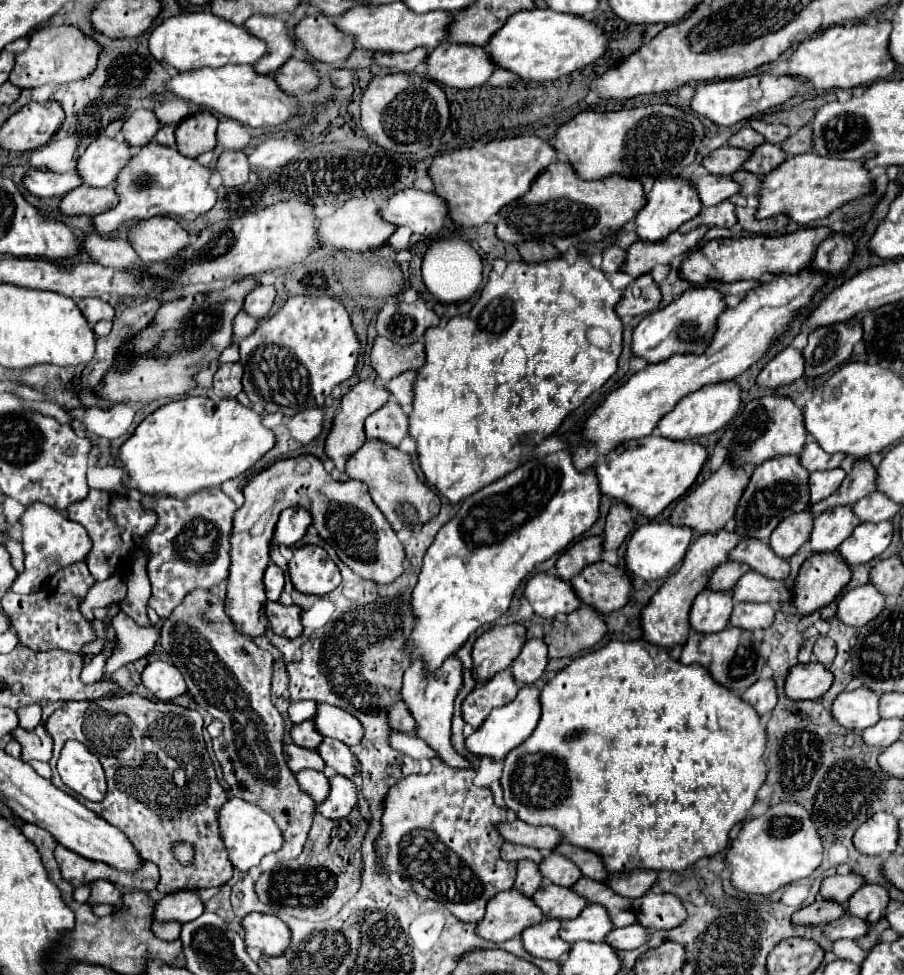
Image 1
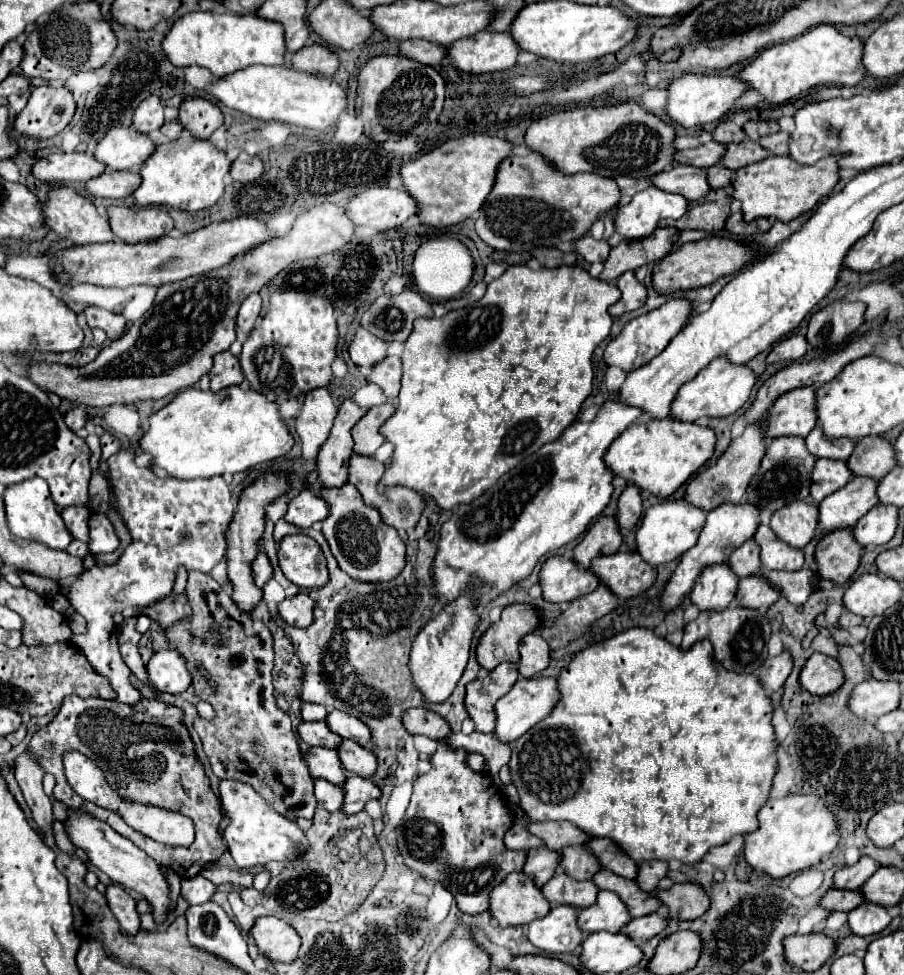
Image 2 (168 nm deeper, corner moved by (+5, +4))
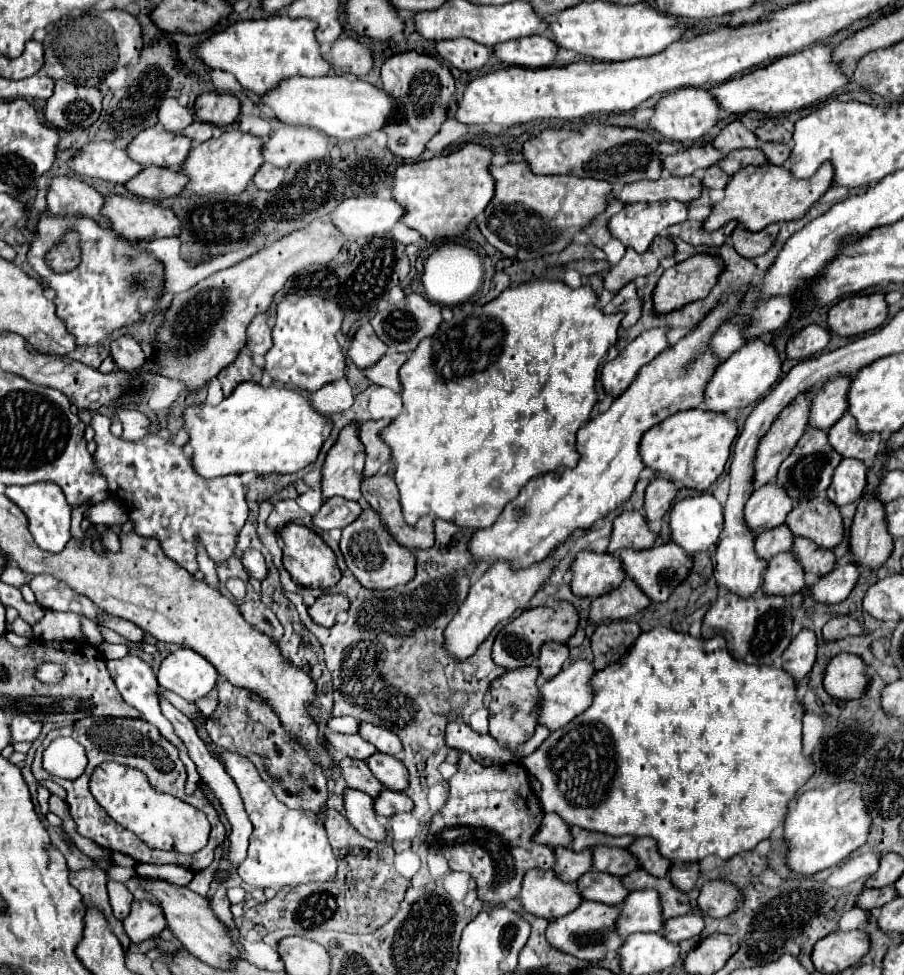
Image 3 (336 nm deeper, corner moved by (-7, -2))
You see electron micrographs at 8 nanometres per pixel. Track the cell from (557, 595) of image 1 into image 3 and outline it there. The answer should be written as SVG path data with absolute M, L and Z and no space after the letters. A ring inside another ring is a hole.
M589 550L579 552L571 570L571 588L577 596L597 598L611 592L625 580L621 558L613 554L597 554Z

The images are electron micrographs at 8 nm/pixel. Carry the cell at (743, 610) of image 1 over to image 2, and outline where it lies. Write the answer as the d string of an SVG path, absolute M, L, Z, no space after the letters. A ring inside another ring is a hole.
M759 574L739 580L735 604L741 608L769 608L779 600L779 592L771 588Z

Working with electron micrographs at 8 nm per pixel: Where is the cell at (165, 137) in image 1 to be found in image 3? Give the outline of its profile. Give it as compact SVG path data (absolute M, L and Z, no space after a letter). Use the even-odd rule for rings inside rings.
M195 120L191 126L187 126L187 128L183 130L183 134L189 136L189 138L193 138L195 144L201 144L201 142L205 142L205 140L209 140L209 138L213 136L213 126L211 126L209 122L199 122L199 120Z

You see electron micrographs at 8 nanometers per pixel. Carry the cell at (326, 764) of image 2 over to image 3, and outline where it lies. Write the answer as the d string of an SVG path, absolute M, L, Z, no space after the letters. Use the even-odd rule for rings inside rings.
M343 758L343 760L339 762L339 766L341 766L341 774L343 774L347 786L365 792L365 794L369 794L371 798L377 798L377 794L381 794L381 790L385 790L385 786L383 786L383 784L373 776L373 772L369 770L367 762Z

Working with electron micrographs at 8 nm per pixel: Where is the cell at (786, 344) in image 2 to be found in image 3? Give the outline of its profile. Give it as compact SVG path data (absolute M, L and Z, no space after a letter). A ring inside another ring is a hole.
M809 324L805 328L801 328L795 338L791 338L787 342L787 356L801 360L801 358L809 358L817 352L821 352L831 340L831 332L827 326L819 326L819 324Z

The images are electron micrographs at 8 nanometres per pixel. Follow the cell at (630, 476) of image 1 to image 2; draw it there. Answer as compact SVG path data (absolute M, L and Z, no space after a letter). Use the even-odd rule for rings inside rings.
M671 418L663 420L645 420L639 426L629 426L621 432L605 452L605 464L613 472L633 486L657 496L671 496L683 482L689 480L711 456L715 448L715 434L709 428L697 424L687 424Z

